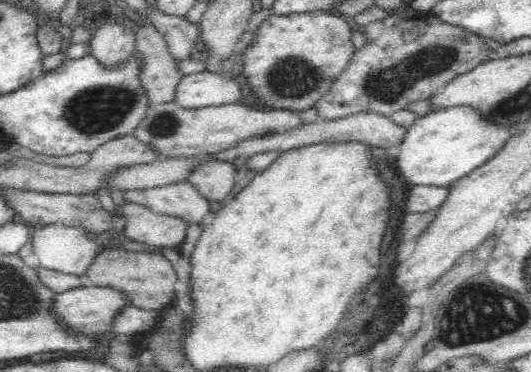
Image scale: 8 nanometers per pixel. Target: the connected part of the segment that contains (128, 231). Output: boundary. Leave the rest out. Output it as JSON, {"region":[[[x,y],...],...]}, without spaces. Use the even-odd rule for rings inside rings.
{"region":[[[126,202],[116,211],[126,217],[123,235],[127,239],[146,243],[154,248],[178,249],[183,244],[189,225],[181,218],[158,214],[133,202]]]}

